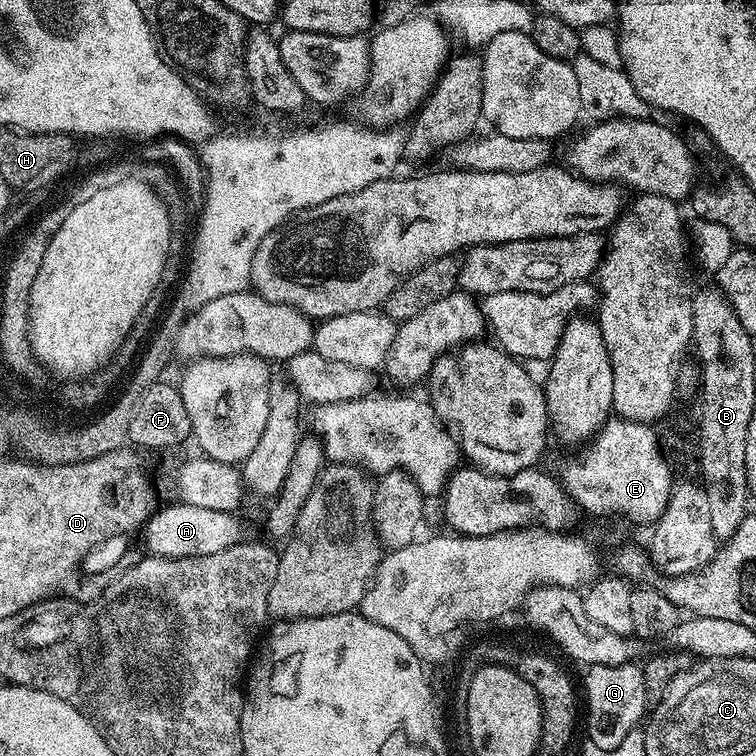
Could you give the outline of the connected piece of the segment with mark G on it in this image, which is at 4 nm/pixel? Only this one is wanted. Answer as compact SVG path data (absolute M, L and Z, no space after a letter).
M629 662L593 664L585 672L588 673L584 676L582 692L583 695L584 692L588 695L588 736L592 739L589 740L591 747L614 750L614 746L618 746L622 738L626 738L626 734L637 729L649 711L650 701L646 694L644 669L639 663Z

